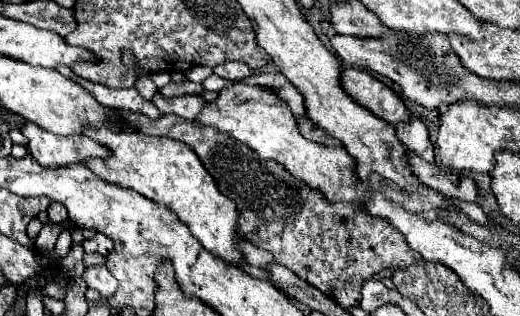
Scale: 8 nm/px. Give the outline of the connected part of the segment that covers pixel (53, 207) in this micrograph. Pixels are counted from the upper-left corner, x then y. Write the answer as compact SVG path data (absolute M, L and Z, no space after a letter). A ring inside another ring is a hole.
M50 204L48 216L52 222L64 222L68 218L68 210L62 204Z

